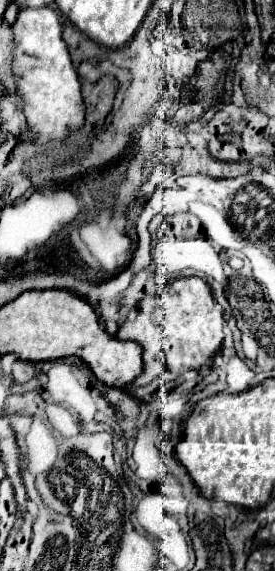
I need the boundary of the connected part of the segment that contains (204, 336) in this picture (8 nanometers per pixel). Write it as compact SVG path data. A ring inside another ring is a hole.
M179 277L167 283L155 301L153 319L165 335L163 351L167 357L167 369L173 373L185 373L209 365L225 337L225 317L221 309L217 309L211 287L199 277Z

